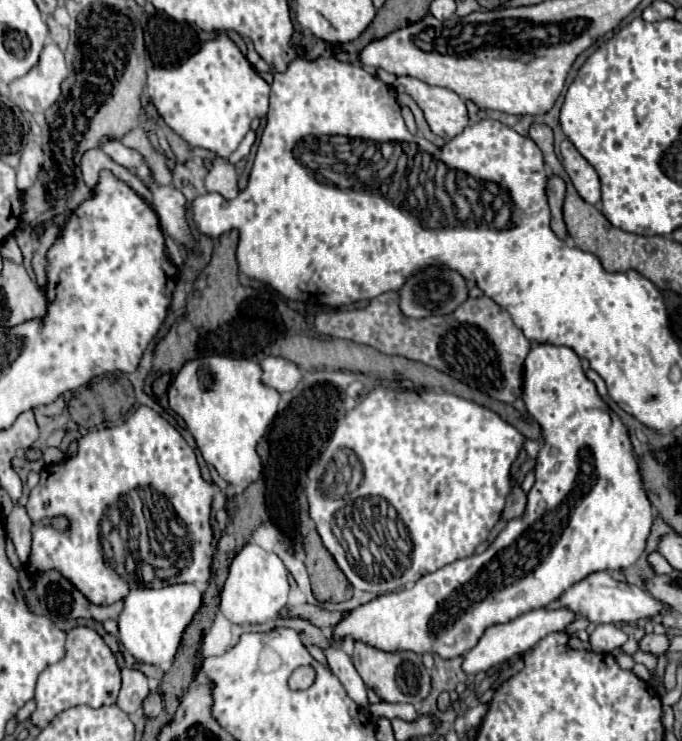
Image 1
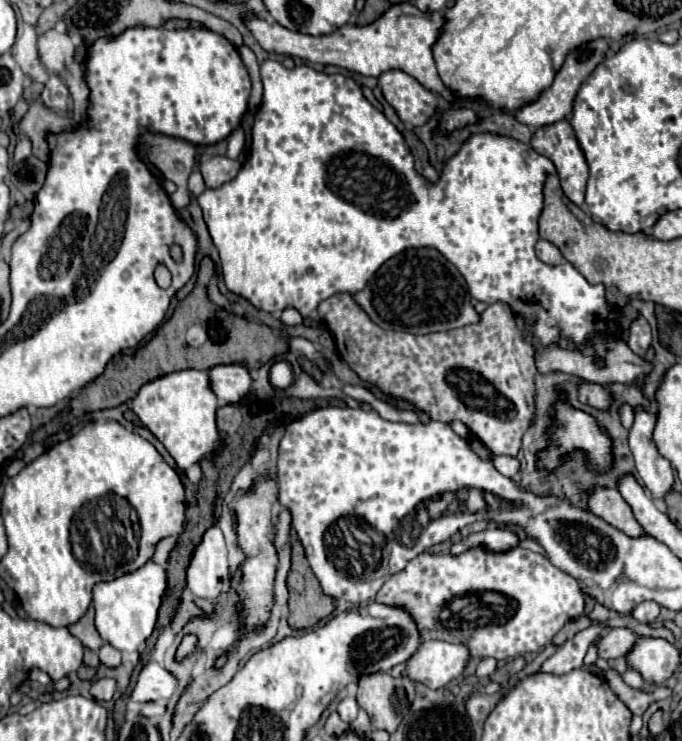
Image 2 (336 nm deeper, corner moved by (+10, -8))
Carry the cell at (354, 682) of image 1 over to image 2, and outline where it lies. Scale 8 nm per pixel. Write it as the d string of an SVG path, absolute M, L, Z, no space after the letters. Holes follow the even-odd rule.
M351 696L343 698L343 700L339 702L339 706L337 706L337 714L341 716L341 720L345 720L345 722L349 722L349 724L357 718L357 710L359 710L359 706L357 706L355 698L351 698Z

